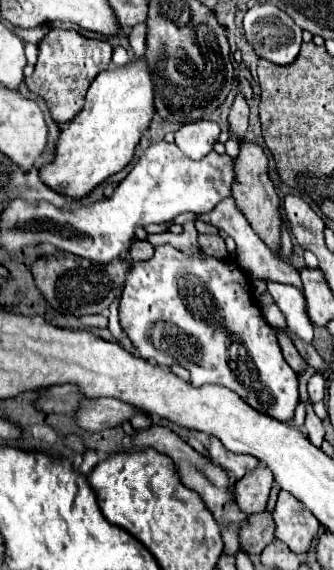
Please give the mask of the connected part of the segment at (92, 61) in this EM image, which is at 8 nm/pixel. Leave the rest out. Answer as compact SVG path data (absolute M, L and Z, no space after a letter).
M51 28L48 34L38 44L38 62L34 74L26 80L26 86L30 92L42 96L46 100L46 106L50 110L50 116L56 124L68 124L84 106L84 96L90 86L90 82L102 72L108 70L112 62L112 46L102 40L90 40L78 31L64 28Z

